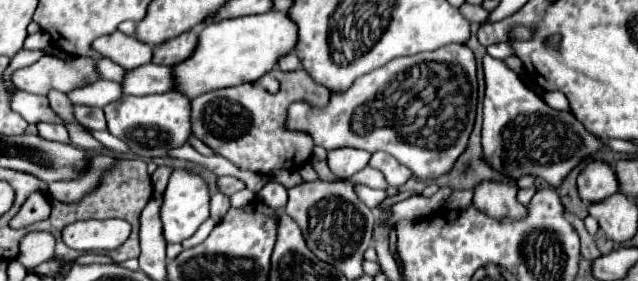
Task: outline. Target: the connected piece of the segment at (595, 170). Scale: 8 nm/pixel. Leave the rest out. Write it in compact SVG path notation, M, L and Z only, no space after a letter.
M588 161L578 175L578 191L584 203L602 201L618 191L614 167L604 161Z

